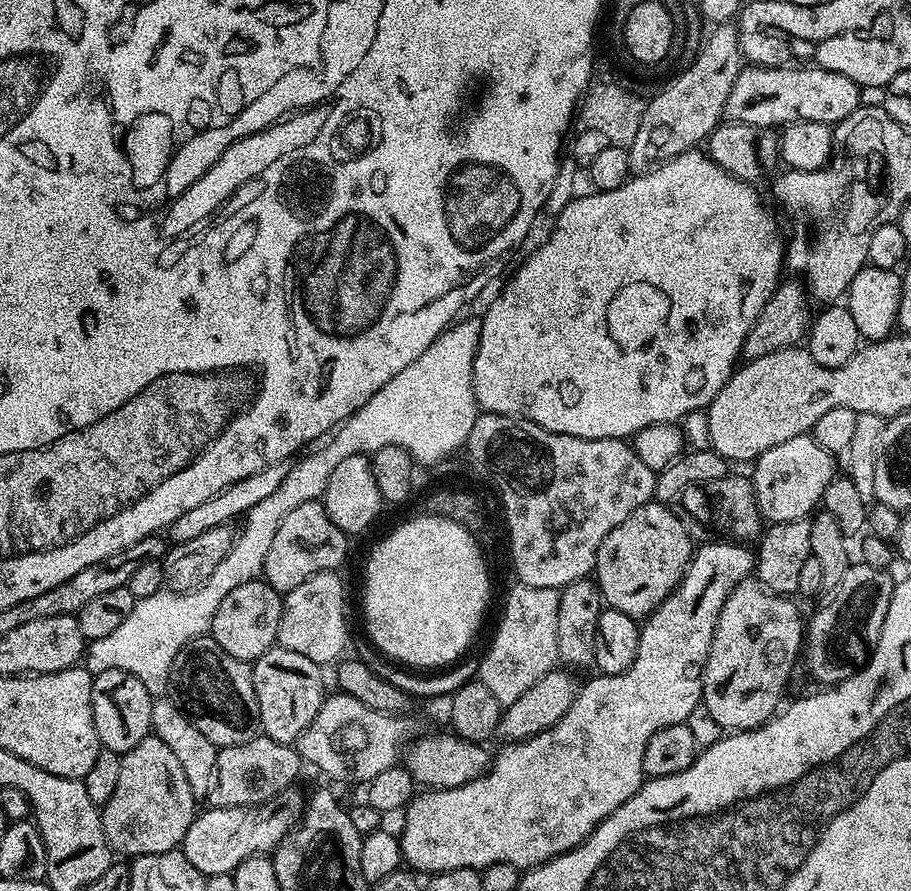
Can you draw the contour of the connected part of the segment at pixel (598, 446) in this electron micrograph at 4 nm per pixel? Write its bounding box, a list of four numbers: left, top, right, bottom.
[471,411,657,590]

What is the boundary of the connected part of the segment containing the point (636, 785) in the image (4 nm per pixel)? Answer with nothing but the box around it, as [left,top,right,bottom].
[398,538,754,874]

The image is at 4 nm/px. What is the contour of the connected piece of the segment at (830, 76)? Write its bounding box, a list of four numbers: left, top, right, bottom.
[725,66,862,130]

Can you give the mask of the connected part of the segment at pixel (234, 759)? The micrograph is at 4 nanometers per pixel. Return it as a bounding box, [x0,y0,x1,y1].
[214,734,302,808]

